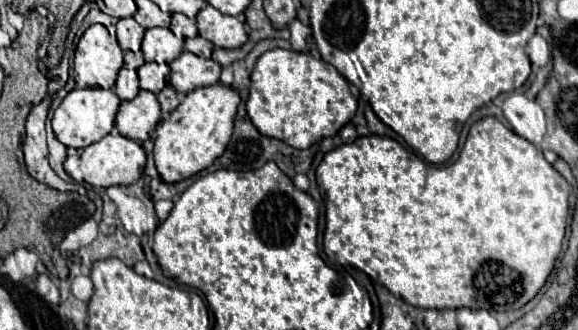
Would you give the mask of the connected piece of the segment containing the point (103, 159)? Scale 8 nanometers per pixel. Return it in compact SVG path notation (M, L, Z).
M108 133L100 141L88 145L84 149L72 151L64 161L64 169L74 181L88 183L88 185L94 185L94 187L132 185L142 177L144 165L146 165L146 153L140 147L140 143L132 141L128 137L122 137L120 133Z

